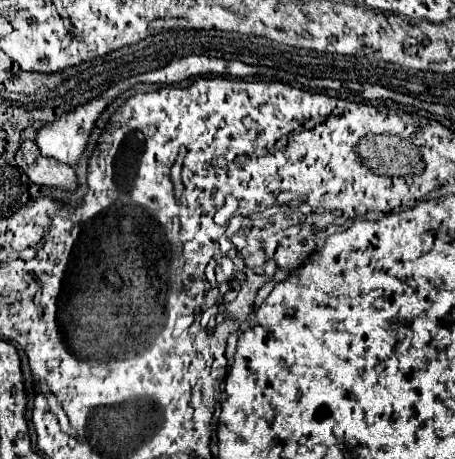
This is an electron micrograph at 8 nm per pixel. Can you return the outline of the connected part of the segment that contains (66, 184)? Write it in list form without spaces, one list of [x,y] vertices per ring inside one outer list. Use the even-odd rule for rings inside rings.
[[[32,141],[22,143],[16,163],[30,177],[30,181],[38,183],[40,187],[60,189],[66,193],[74,193],[78,189],[78,177],[74,169],[66,163],[40,155],[38,145]]]

